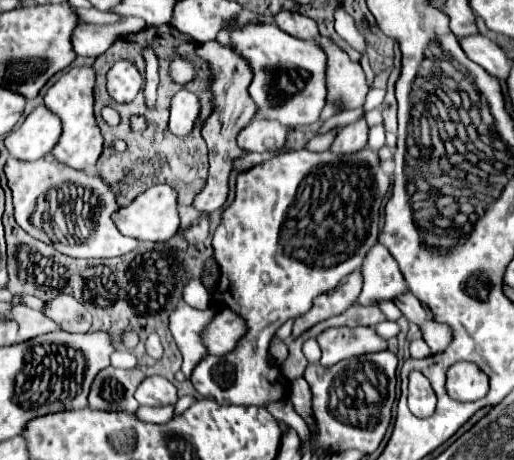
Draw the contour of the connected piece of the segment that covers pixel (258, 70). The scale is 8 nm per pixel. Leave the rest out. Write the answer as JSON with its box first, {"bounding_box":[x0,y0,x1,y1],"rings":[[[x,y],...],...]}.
{"bounding_box":[224,18,326,128],"rings":[[[236,18],[224,22],[224,30],[230,34],[230,46],[250,62],[254,78],[248,86],[248,94],[258,106],[256,118],[278,120],[282,126],[296,128],[318,122],[320,112],[326,104],[326,54],[312,40],[300,40],[282,32],[276,24],[268,22],[248,22],[240,28],[232,28]]]}

